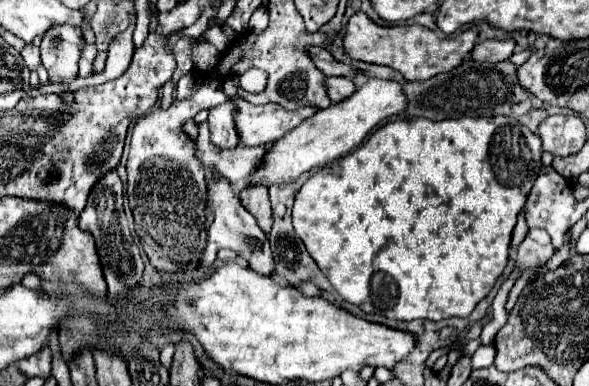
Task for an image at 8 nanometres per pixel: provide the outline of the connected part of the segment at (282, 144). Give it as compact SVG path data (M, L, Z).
M371 78L367 84L355 90L347 100L331 104L327 110L317 110L311 118L303 120L303 124L299 124L287 136L273 142L263 154L263 160L259 162L257 170L249 176L247 184L267 186L267 188L273 184L289 184L295 182L303 172L333 162L335 158L347 154L353 146L361 144L361 140L369 134L369 130L375 124L379 124L383 118L403 112L405 108L403 98L405 96L397 82Z

